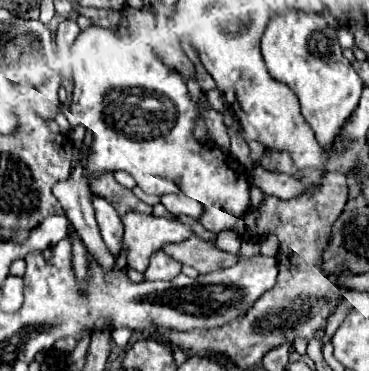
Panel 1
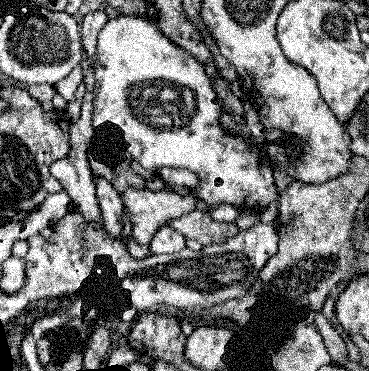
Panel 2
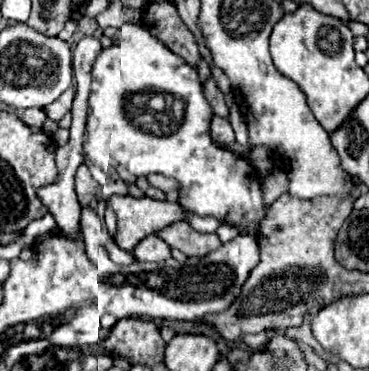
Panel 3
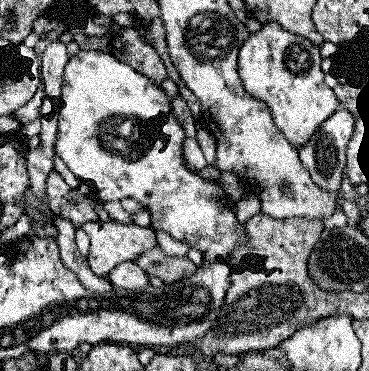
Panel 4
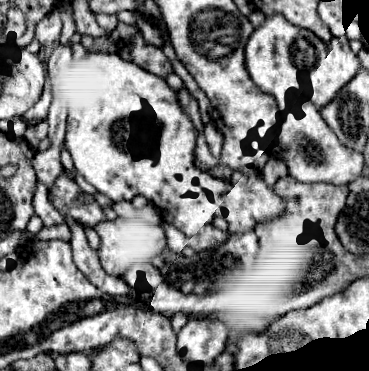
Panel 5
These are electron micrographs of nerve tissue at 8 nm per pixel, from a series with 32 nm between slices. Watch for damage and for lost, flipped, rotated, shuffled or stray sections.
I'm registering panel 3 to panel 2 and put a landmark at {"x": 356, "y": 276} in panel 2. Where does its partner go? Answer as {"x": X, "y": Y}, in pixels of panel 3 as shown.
{"x": 338, "y": 294}

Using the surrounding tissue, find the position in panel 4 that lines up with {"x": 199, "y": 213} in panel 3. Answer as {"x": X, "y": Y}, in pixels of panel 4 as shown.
{"x": 172, "y": 236}

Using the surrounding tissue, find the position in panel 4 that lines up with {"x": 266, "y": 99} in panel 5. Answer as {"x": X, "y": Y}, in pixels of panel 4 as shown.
{"x": 259, "y": 104}

